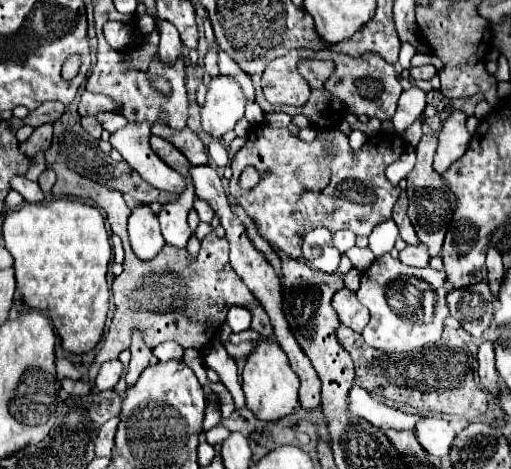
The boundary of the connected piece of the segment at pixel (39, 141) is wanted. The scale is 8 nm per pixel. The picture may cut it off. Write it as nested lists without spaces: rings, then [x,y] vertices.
[[[42,124],[32,132],[32,136],[26,142],[20,144],[20,148],[22,148],[22,154],[34,156],[40,150],[48,150],[50,142],[52,142],[52,124]]]

